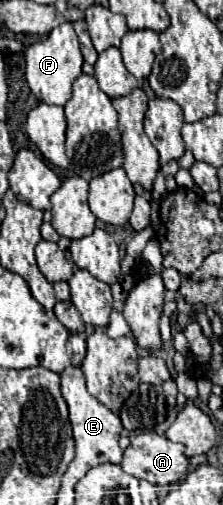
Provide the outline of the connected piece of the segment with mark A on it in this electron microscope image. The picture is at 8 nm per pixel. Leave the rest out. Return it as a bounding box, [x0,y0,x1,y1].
[121,429,189,485]

